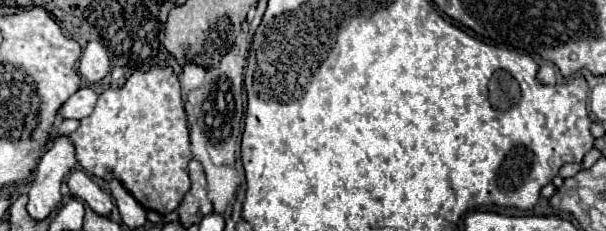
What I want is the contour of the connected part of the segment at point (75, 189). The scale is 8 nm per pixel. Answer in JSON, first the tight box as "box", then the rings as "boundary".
{"box":[67,169,113,215],"boundary":[[[81,169],[71,171],[67,185],[71,189],[71,195],[85,201],[95,213],[99,213],[99,215],[111,213],[111,209],[113,209],[111,195],[105,193],[85,171],[81,171]]]}

